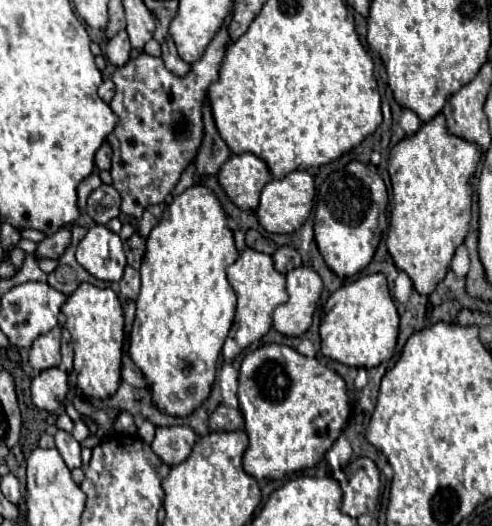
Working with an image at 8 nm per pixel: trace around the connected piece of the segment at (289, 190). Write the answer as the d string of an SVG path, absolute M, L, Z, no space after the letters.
M293 171L283 179L271 179L261 193L261 205L257 209L257 219L261 227L269 233L293 233L297 231L309 217L313 209L315 183L307 171Z

